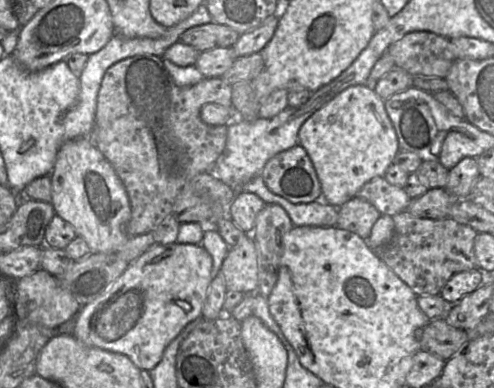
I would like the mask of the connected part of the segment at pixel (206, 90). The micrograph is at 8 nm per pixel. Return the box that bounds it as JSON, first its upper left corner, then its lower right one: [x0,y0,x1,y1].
[88,54,232,237]

